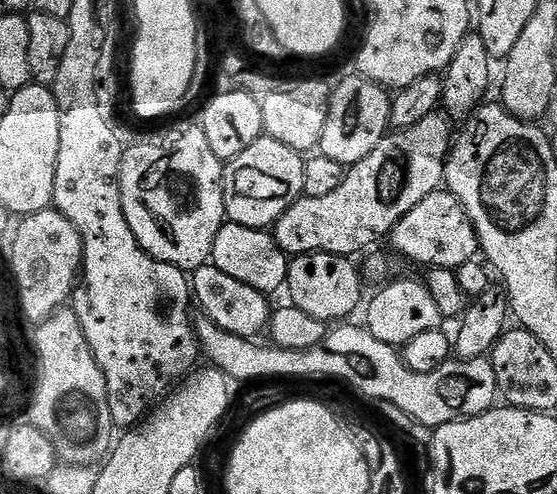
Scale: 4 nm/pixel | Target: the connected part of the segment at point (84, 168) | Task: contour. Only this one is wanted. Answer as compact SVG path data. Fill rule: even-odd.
M74 92L54 96L60 109L60 153L56 161L53 206L76 225L82 238L80 286L72 296L72 310L104 373L114 426L129 429L138 426L155 404L171 394L195 370L194 362L200 359L198 332L192 319L190 323L192 283L187 272L152 258L140 241L136 241L124 217L118 184L124 143L118 140L113 125L106 120L107 112L102 107L94 110L94 103L86 103L86 99L74 99ZM162 303L174 303L174 307L168 308L165 315Z

